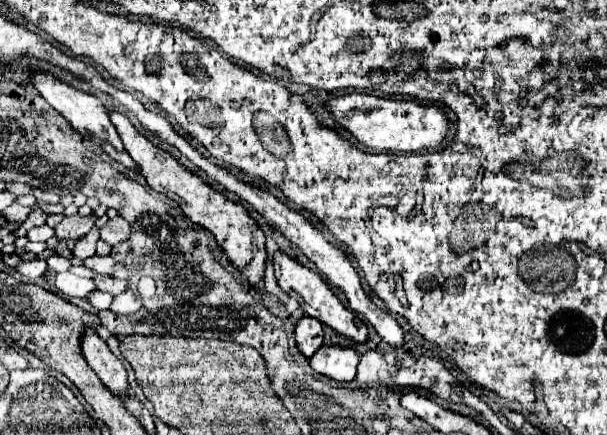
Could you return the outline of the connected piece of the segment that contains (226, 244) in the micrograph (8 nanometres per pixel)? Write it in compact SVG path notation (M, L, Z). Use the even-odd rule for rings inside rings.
M110 111L110 119L112 119L112 123L114 123L114 127L116 127L122 143L124 143L124 149L140 165L142 175L146 177L148 185L154 191L160 191L160 193L168 195L170 199L174 199L192 223L198 223L200 227L208 229L216 237L218 247L240 269L240 273L250 281L250 285L256 287L260 283L260 279L262 279L262 273L264 273L266 237L264 237L262 229L256 225L256 221L252 219L250 211L246 211L240 203L230 201L226 195L222 195L220 191L216 191L210 183L202 181L192 171L188 171L170 153L166 153L160 147L156 147L148 137L144 137L130 123L130 119L126 115L122 115L118 111Z

